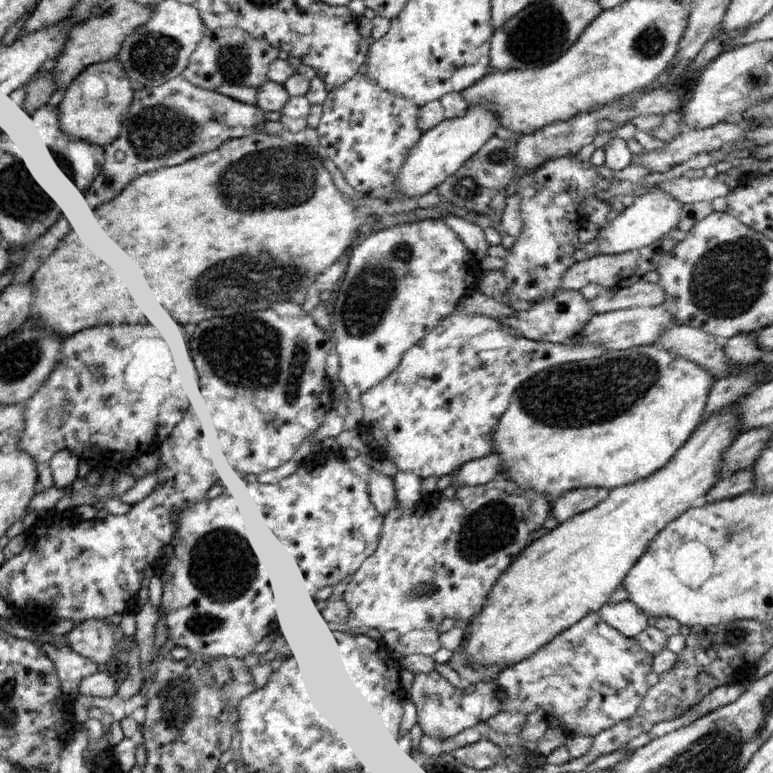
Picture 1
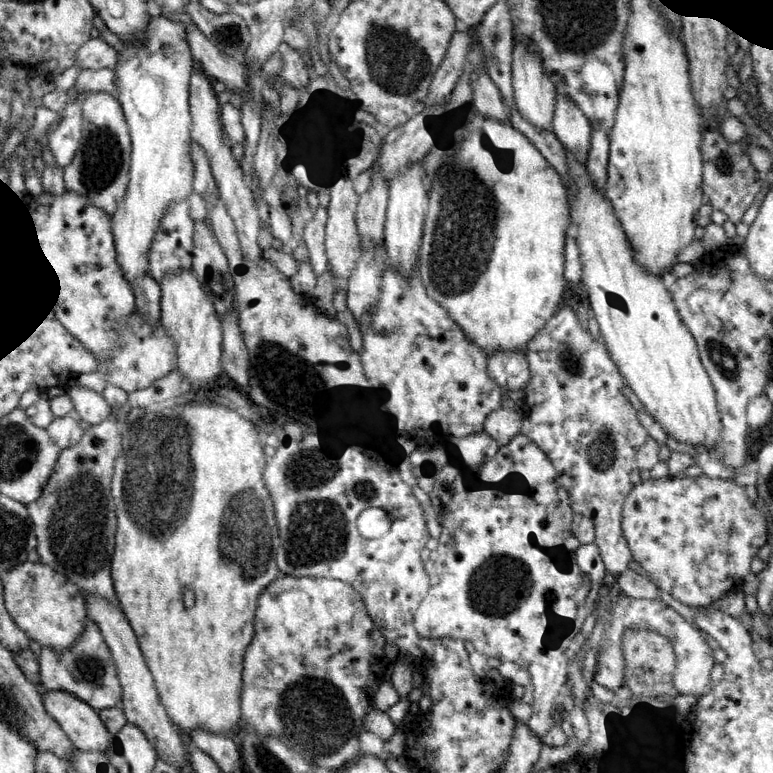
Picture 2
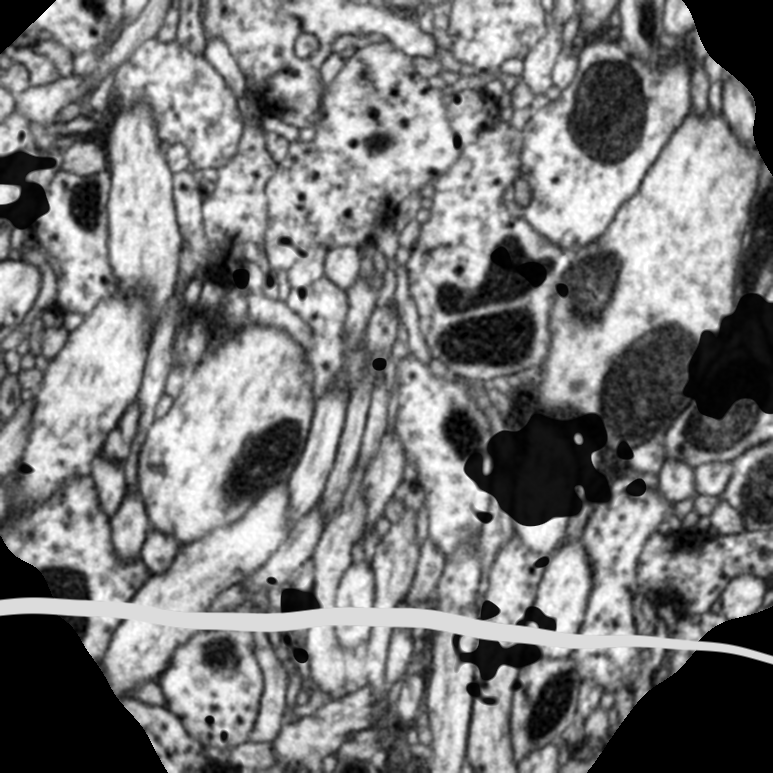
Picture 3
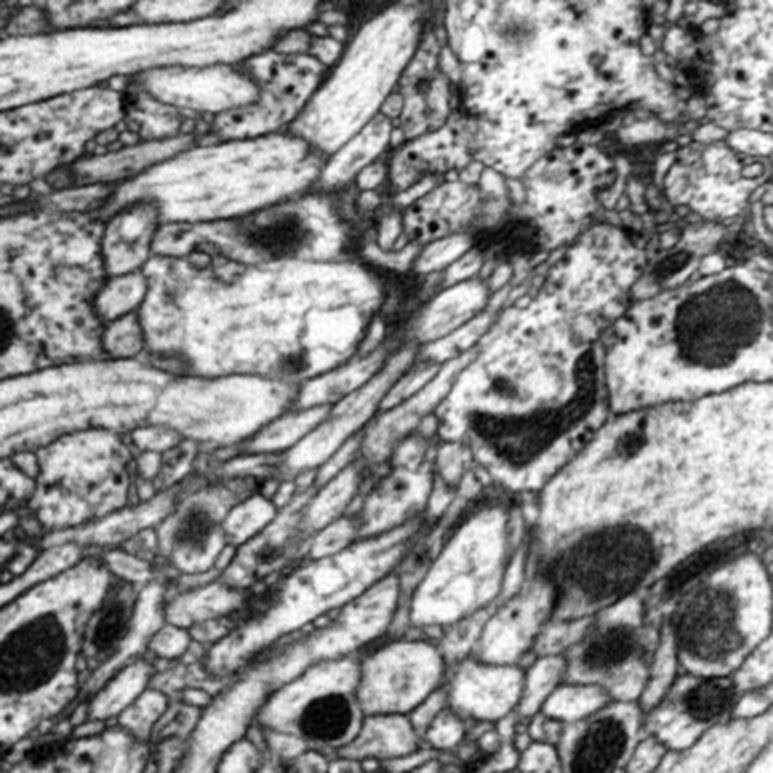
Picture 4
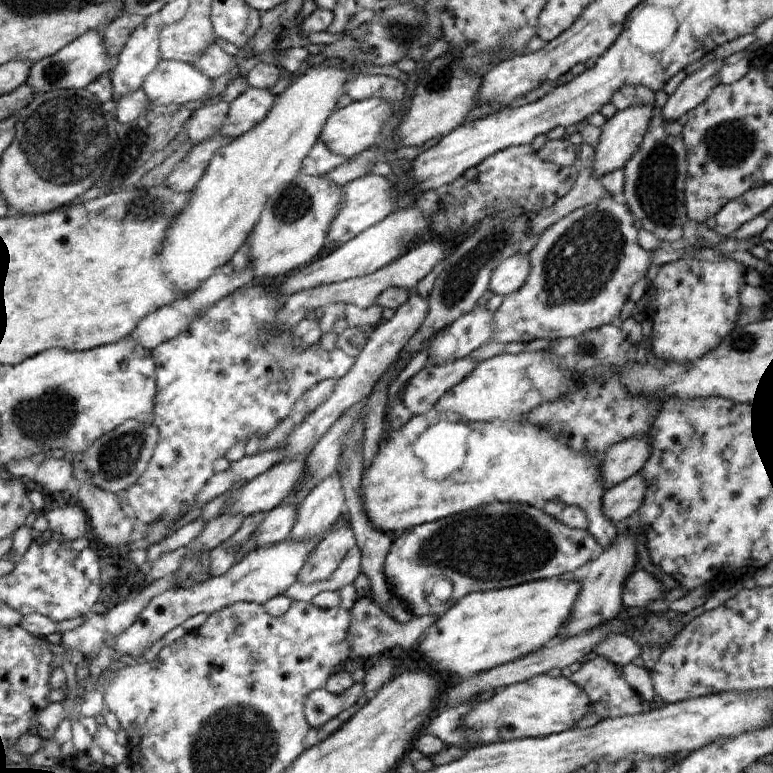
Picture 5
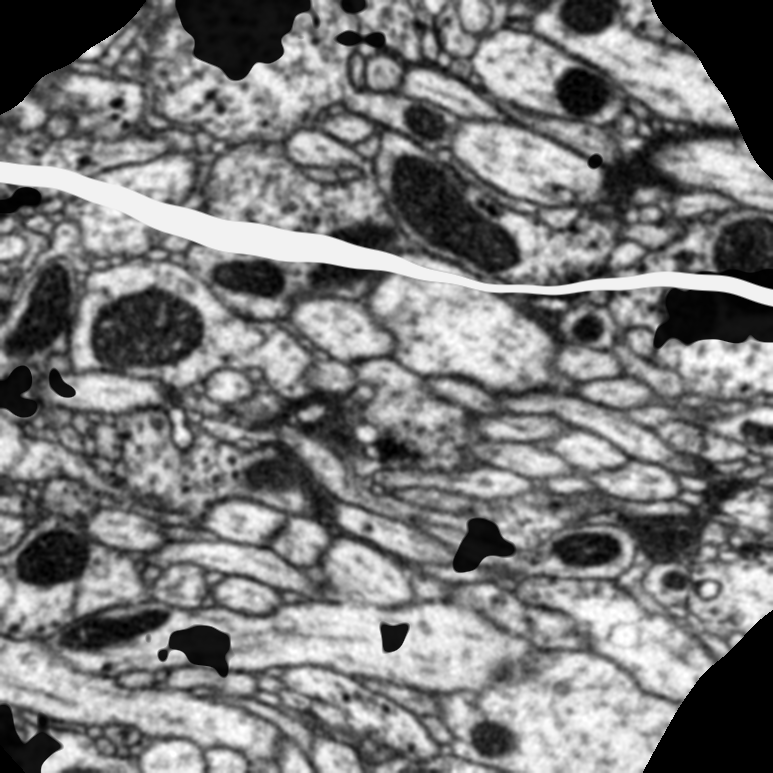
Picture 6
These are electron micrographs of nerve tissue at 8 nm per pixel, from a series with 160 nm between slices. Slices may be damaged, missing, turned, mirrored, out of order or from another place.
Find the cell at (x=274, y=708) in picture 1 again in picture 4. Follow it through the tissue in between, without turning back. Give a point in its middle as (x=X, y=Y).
(x=424, y=88)

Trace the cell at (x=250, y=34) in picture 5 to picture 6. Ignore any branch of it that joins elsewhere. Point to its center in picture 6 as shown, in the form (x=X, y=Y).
(x=229, y=766)

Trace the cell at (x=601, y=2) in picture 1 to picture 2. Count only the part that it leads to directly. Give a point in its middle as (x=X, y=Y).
(x=96, y=54)

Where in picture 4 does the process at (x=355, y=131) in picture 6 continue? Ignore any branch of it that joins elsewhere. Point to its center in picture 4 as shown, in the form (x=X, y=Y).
(x=122, y=294)

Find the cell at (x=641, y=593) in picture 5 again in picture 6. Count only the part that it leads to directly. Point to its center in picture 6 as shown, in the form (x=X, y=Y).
(x=383, y=71)

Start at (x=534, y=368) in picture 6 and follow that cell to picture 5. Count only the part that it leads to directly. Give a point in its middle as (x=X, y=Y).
(x=438, y=465)

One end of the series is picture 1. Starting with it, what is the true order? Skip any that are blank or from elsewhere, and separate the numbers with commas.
1, 2, 3, 4, 5, 6

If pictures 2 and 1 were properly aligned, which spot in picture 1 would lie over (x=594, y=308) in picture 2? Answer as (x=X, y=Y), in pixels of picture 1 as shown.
(x=534, y=542)

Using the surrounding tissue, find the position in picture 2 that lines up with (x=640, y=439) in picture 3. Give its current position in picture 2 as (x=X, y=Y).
(x=138, y=448)

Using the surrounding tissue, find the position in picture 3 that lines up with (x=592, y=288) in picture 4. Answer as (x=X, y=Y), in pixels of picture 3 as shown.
(x=485, y=169)

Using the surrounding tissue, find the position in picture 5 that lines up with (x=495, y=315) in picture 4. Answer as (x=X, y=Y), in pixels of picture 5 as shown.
(x=277, y=451)

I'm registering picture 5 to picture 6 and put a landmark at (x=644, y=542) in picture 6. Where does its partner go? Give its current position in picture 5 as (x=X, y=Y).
(x=102, y=484)

